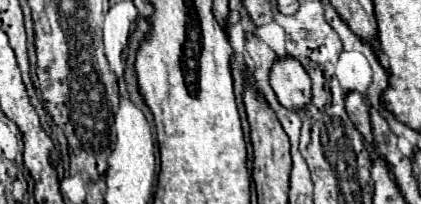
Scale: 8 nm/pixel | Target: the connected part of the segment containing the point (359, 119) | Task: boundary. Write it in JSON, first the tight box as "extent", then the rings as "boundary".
{"extent":[346,90,372,142],"boundary":[[[356,90],[346,92],[346,112],[348,112],[352,124],[358,128],[358,132],[360,132],[368,142],[372,142],[368,104],[364,102],[364,98],[362,98],[360,92],[356,92]]]}

